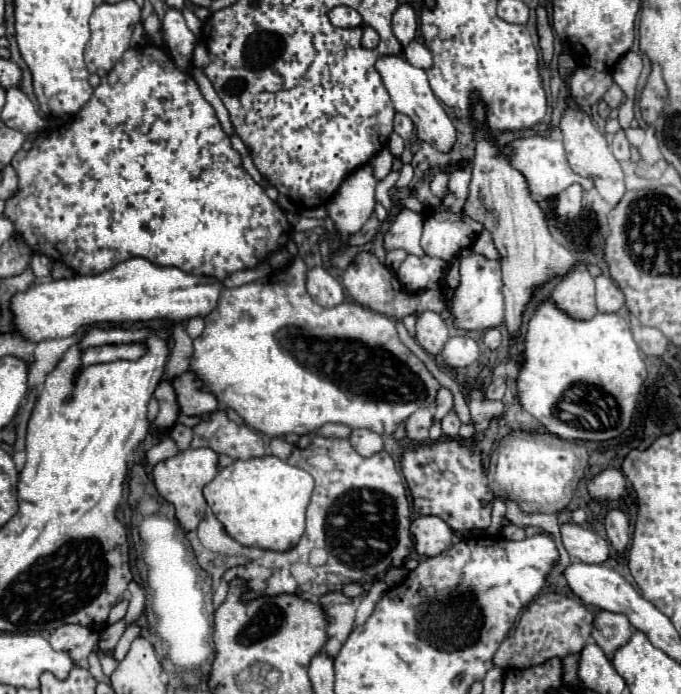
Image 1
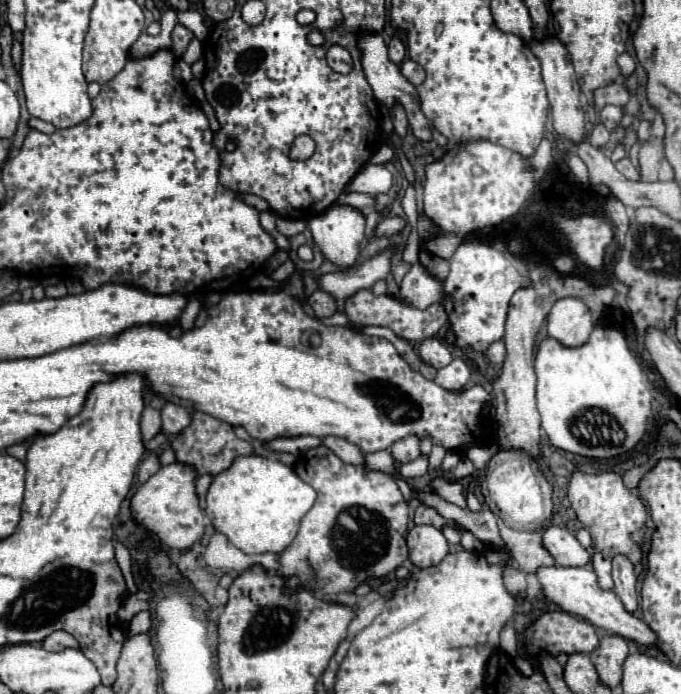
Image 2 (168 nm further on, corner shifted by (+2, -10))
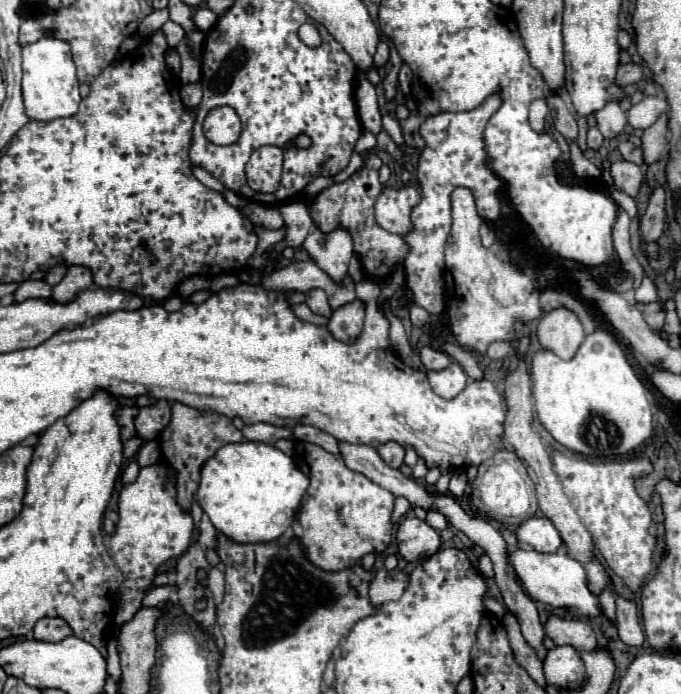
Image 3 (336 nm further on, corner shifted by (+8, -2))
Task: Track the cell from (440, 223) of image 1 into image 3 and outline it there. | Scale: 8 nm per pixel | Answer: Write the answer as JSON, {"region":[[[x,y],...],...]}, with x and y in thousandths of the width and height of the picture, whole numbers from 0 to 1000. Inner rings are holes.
{"region":[[[533,104],[524,107],[521,141],[524,141],[524,161],[527,161],[533,184],[554,193],[562,184],[557,153],[554,153],[554,135],[551,135],[551,124],[539,115],[539,110]]]}

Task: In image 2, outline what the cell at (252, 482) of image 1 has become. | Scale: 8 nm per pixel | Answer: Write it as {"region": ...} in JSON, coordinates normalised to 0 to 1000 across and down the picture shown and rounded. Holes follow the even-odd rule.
{"region":[[[351,657],[339,669],[336,677],[319,683],[307,700],[304,709],[304,744],[310,746],[319,767],[330,769],[342,787],[357,793],[360,798],[383,798],[383,795],[401,795],[413,798],[427,781],[433,778],[433,769],[439,764],[442,746],[451,741],[451,735],[463,723],[463,706],[448,697],[424,671],[413,669],[410,663],[395,663],[386,657]]]}

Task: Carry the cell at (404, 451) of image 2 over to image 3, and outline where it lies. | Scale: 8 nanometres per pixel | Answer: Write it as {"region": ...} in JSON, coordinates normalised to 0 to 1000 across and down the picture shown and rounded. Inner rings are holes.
{"region":[[[568,637],[562,640],[557,648],[557,657],[574,671],[574,674],[586,674],[592,669],[592,657],[595,657],[595,646],[583,637]]]}

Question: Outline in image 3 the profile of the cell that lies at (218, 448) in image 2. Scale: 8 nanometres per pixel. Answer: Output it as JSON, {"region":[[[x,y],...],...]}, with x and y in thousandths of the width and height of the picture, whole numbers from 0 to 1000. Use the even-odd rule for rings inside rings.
{"region":[[[254,579],[251,608],[236,622],[233,643],[236,643],[239,660],[245,660],[245,666],[251,669],[251,674],[260,683],[260,723],[266,723],[263,726],[266,732],[283,726],[283,715],[292,700],[292,680],[295,680],[298,666],[307,663],[325,643],[330,643],[336,637],[354,637],[354,634],[357,634],[354,620],[348,620],[333,599],[322,599],[319,594],[286,591],[272,582]]]}

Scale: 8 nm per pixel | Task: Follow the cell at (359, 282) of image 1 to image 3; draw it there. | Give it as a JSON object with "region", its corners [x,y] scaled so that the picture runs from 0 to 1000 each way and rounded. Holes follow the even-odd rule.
{"region":[[[521,432],[489,450],[486,461],[480,464],[480,476],[501,493],[518,493],[518,487],[524,487],[524,481],[533,476],[533,458],[536,441],[530,432]]]}

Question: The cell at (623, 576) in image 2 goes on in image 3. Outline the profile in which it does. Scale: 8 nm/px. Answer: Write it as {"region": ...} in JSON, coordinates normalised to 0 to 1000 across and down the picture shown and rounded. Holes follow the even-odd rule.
{"region":[[[906,862],[906,908],[909,908],[909,919],[921,931],[938,934],[947,922],[944,905],[941,905],[938,890],[935,890],[935,876],[927,865]]]}

